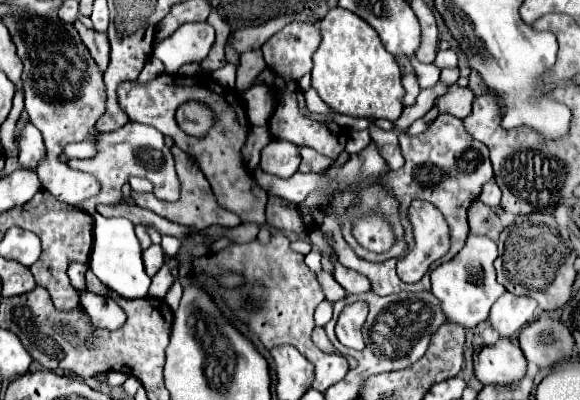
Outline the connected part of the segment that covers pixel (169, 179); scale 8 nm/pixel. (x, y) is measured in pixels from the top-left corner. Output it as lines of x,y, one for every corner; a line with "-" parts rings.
129,121
125,127
121,127
117,131
99,133
97,149
99,149
99,153
93,159
71,159
67,163
71,169
93,175
101,185
99,195
91,197
91,199
85,199
83,203
77,205
81,211
93,215
95,205
99,205
99,203
113,205
113,203
121,201
121,185
127,183
129,175
139,175
139,177
151,181
153,183
153,193
161,201
177,201
179,199
181,189
179,189
179,183
177,183
179,179
175,175
175,159
173,159
171,149
163,141
163,135
157,129
153,129
149,125
139,125
139,123

